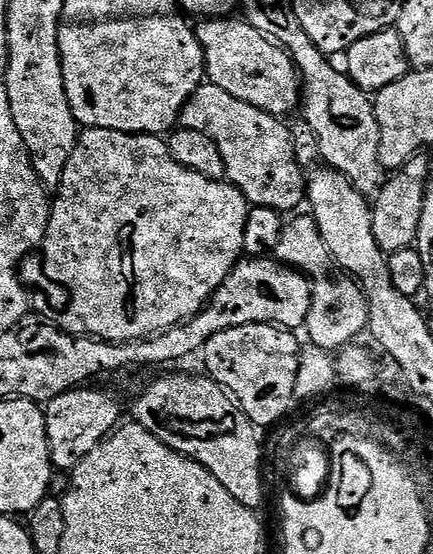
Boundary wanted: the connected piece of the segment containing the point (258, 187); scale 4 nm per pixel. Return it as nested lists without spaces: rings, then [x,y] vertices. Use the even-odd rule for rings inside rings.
[[[204,82],[196,94],[188,98],[178,116],[178,124],[216,142],[220,158],[224,158],[226,180],[238,187],[251,206],[283,214],[293,213],[298,210],[293,208],[301,204],[303,207],[308,180],[304,169],[298,165],[294,136],[279,117],[256,106],[248,106],[248,102],[240,102],[240,98],[232,98],[232,94],[220,90],[220,86]]]

